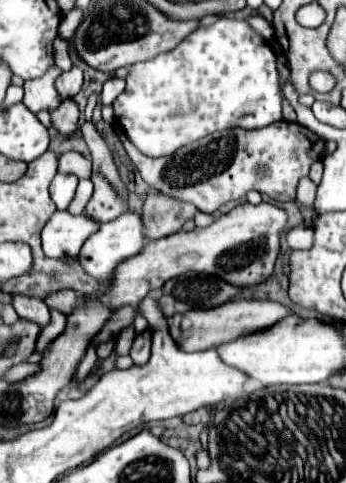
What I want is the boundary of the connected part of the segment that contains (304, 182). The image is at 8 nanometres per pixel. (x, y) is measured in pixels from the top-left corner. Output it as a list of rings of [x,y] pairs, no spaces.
[[[303,177],[297,187],[297,201],[303,205],[313,205],[315,193],[317,193],[317,185],[309,177]]]

